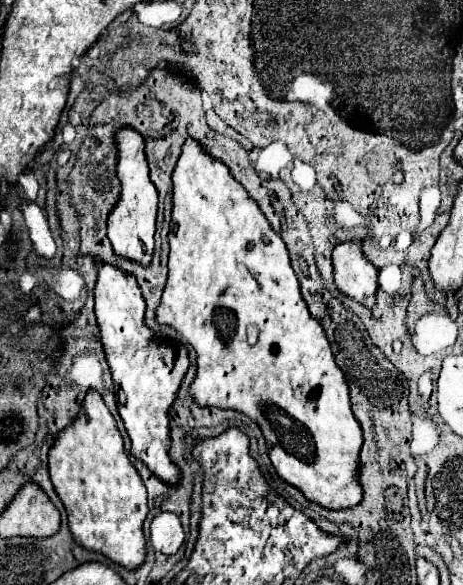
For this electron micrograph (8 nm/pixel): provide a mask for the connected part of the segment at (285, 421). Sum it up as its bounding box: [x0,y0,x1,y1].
[157,139,363,511]

